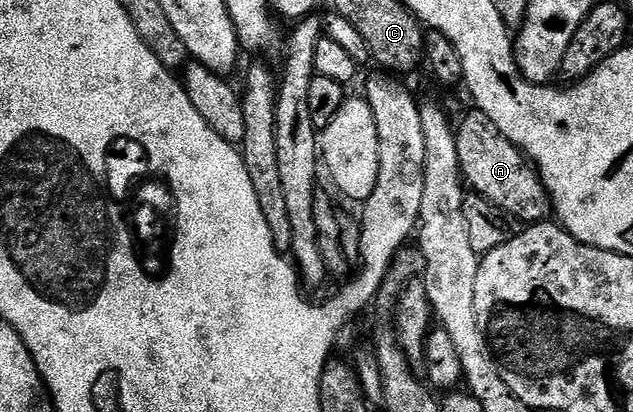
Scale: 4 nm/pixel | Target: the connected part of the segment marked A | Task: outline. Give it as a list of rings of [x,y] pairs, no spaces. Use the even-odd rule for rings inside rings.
[[[472,107],[455,126],[456,146],[458,147],[458,163],[460,176],[467,188],[477,197],[484,197],[494,207],[502,207],[511,217],[520,223],[540,223],[547,213],[553,212],[552,200],[548,197],[540,175],[531,161],[520,152],[520,149],[494,123],[490,123],[490,115],[486,111]]]

